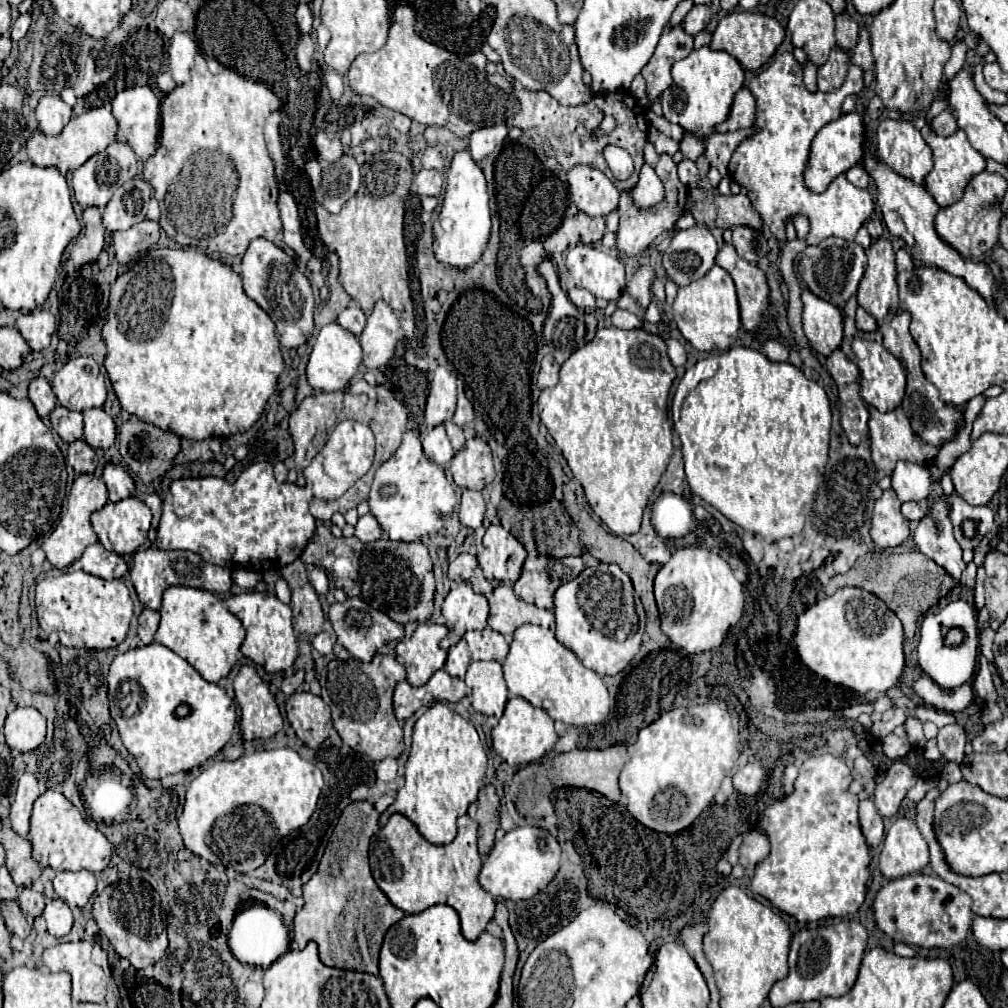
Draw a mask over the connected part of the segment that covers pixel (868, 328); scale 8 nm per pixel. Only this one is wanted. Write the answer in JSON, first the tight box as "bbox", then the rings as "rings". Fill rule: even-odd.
{"bbox":[857,308,878,332],"rings":[[[857,308],[857,328],[864,332],[873,332],[878,329],[878,325],[871,314],[867,314],[863,308]]]}

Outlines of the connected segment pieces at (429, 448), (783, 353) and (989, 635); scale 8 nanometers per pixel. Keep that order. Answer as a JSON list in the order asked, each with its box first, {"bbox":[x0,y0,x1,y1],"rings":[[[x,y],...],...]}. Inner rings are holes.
[{"bbox":[423,426,455,468],"rings":[[[435,426],[423,436],[423,452],[431,462],[435,462],[441,468],[447,468],[447,464],[455,456],[455,452],[449,444],[449,438],[447,438],[443,426]]]},{"bbox":[761,340,789,362],"rings":[[[767,340],[763,346],[761,346],[761,352],[773,360],[773,362],[787,362],[789,360],[789,350],[777,342],[777,340]]]},{"bbox":[979,627,995,663],"rings":[[[990,627],[984,629],[981,633],[979,633],[980,652],[991,663],[994,662],[994,654],[992,651],[994,637],[995,637],[995,632]]]}]

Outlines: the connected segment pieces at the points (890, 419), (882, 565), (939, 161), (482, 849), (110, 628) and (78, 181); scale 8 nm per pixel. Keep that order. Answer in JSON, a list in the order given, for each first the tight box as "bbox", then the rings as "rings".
[{"bbox":[869,406,941,476],"rings":[[[873,406],[869,408],[871,418],[869,418],[869,432],[871,432],[871,454],[873,454],[873,462],[879,470],[883,470],[887,476],[891,476],[891,470],[895,468],[895,462],[899,460],[909,460],[915,464],[925,464],[929,466],[935,456],[939,454],[941,446],[929,446],[927,442],[923,442],[911,428],[905,412],[901,408],[895,408],[891,412],[879,412]]]},{"bbox":[825,552,955,638],"rings":[[[871,552],[857,558],[857,562],[847,574],[833,576],[825,588],[825,594],[831,596],[835,590],[843,586],[857,586],[879,596],[903,622],[905,638],[913,638],[919,616],[923,616],[941,598],[946,597],[951,588],[955,588],[955,580],[939,564],[935,564],[931,558],[927,558],[921,552],[907,552],[907,554]]]},{"bbox":[921,126,985,208],"rings":[[[925,126],[921,130],[921,134],[933,152],[933,170],[925,178],[925,188],[941,208],[949,206],[949,204],[961,200],[963,190],[969,184],[969,180],[985,170],[985,158],[969,144],[967,134],[963,134],[963,130],[957,130],[953,136],[941,138],[941,136],[933,134],[929,126]]]},{"bbox":[467,784,499,860],"rings":[[[491,784],[481,788],[479,798],[469,806],[467,813],[479,822],[479,854],[485,860],[495,844],[495,832],[499,828],[499,798]]]},{"bbox":[35,570,133,648],"rings":[[[83,570],[43,578],[37,584],[35,604],[41,628],[47,634],[57,632],[59,644],[67,648],[115,648],[125,640],[133,616],[133,600],[121,580],[101,580]]]},{"bbox":[71,142,137,208],"rings":[[[115,142],[115,144],[111,144],[105,152],[95,154],[95,156],[89,158],[81,168],[77,168],[77,170],[73,172],[71,186],[73,186],[75,200],[81,204],[81,208],[87,208],[87,206],[105,208],[107,202],[111,200],[111,194],[113,194],[119,186],[123,186],[127,180],[135,178],[135,174],[137,174],[137,156],[135,156],[135,152],[131,150],[129,144],[125,144],[125,142]]]}]

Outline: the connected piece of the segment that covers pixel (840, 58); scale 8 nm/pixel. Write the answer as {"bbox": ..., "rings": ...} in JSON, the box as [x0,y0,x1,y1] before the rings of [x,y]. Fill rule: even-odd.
{"bbox":[817,48,849,92],"rings":[[[835,48],[831,52],[829,60],[817,70],[819,90],[821,92],[833,92],[833,90],[837,90],[843,84],[843,80],[845,80],[847,68],[849,68],[849,56],[841,48]]]}

